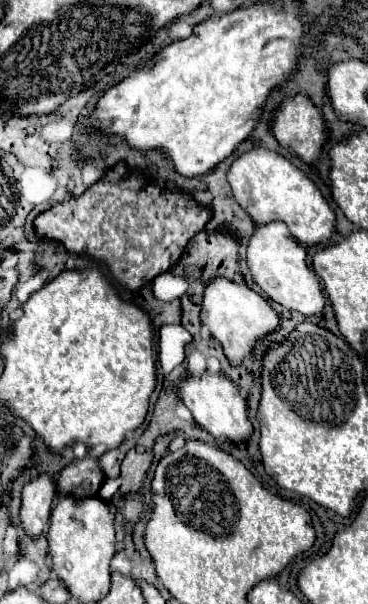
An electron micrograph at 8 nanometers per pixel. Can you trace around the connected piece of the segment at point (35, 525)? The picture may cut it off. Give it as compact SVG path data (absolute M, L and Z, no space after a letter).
M44 474L36 480L28 482L22 490L22 506L20 506L20 524L26 536L34 538L50 526L50 510L56 498L54 478Z

